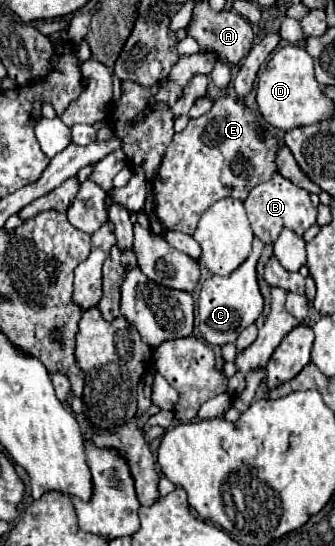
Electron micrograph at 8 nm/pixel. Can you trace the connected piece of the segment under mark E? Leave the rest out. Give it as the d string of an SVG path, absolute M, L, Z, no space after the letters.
M231 96L217 98L213 108L205 116L199 116L197 120L189 120L185 130L177 132L165 150L159 172L153 178L155 210L157 210L161 224L167 230L179 230L185 234L193 234L197 228L199 216L211 204L215 204L217 200L223 200L223 198L245 200L247 194L257 184L267 182L277 172L275 156L281 148L283 148L283 142L275 134L271 134L269 130L259 126L257 116L249 106L245 106L243 102L239 102Z

